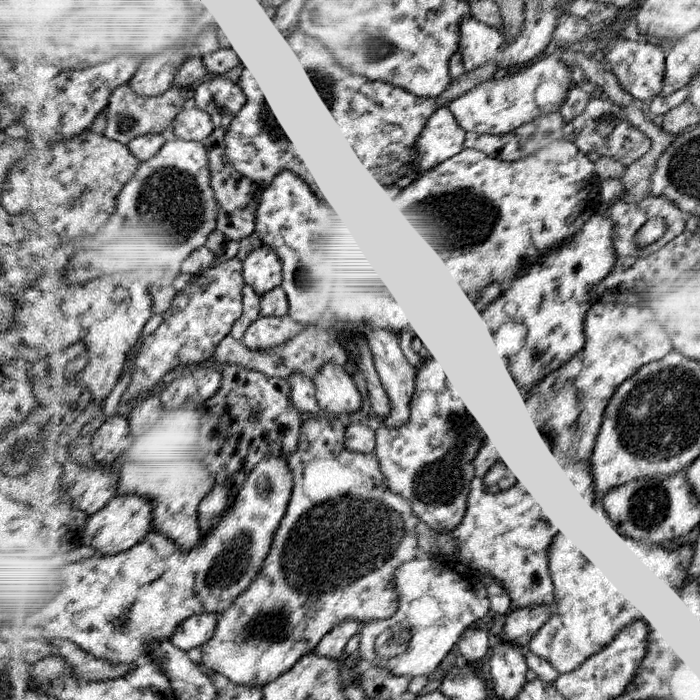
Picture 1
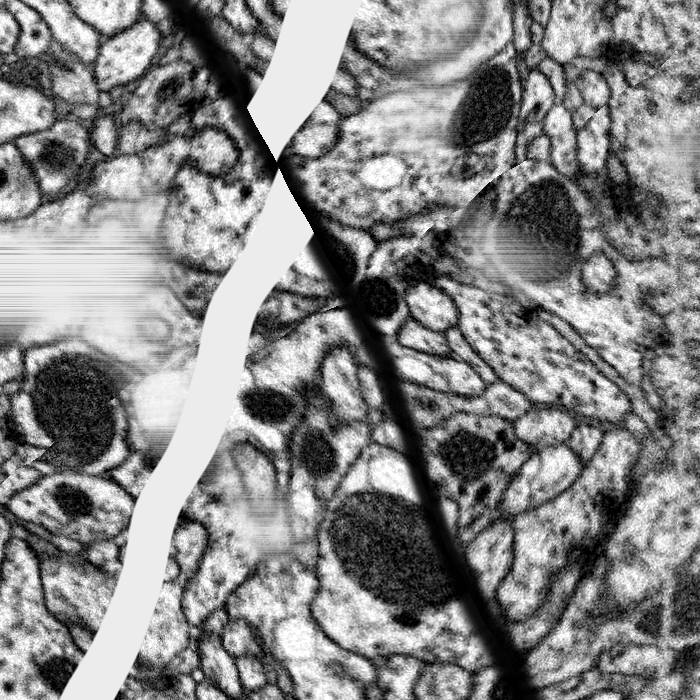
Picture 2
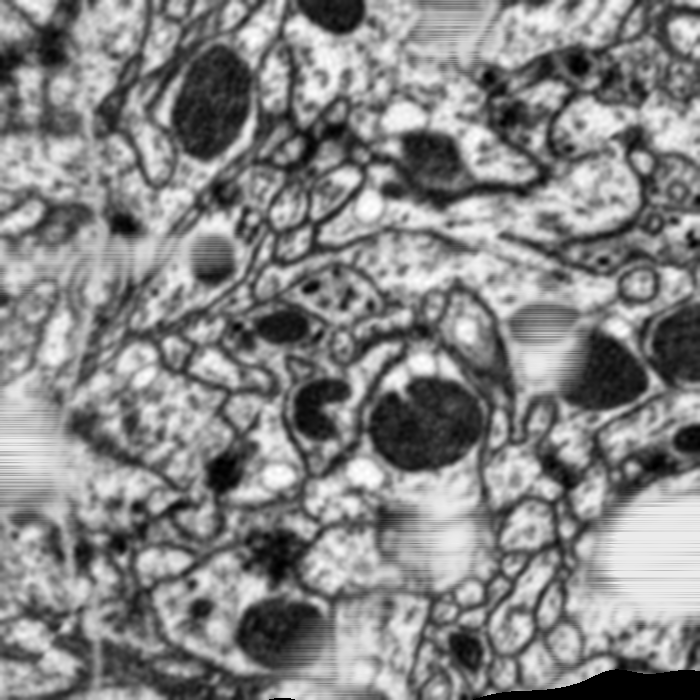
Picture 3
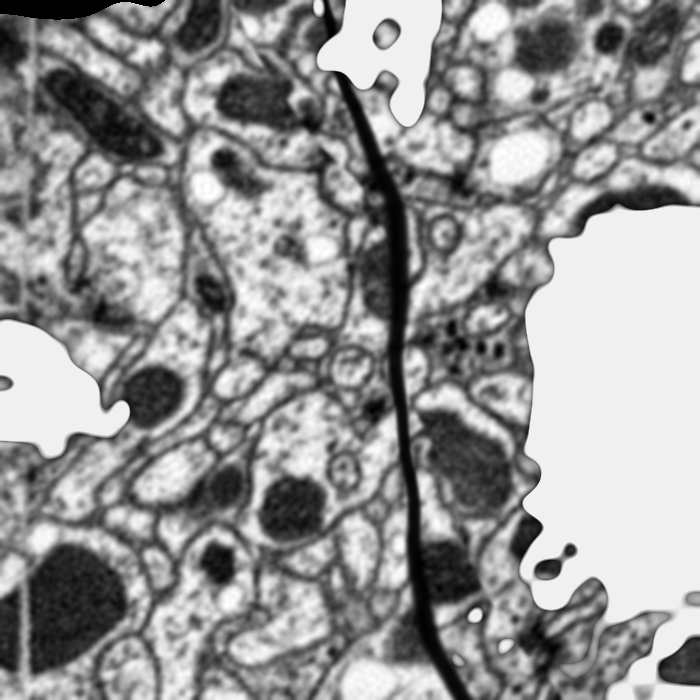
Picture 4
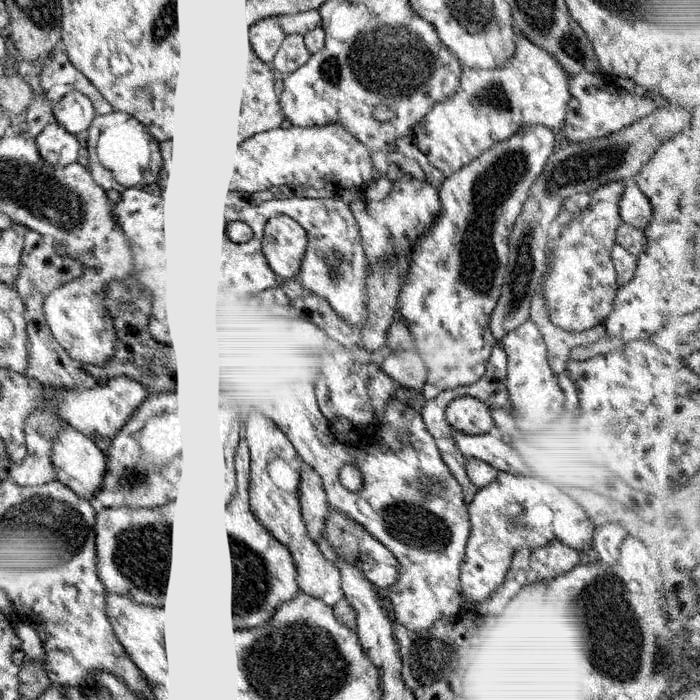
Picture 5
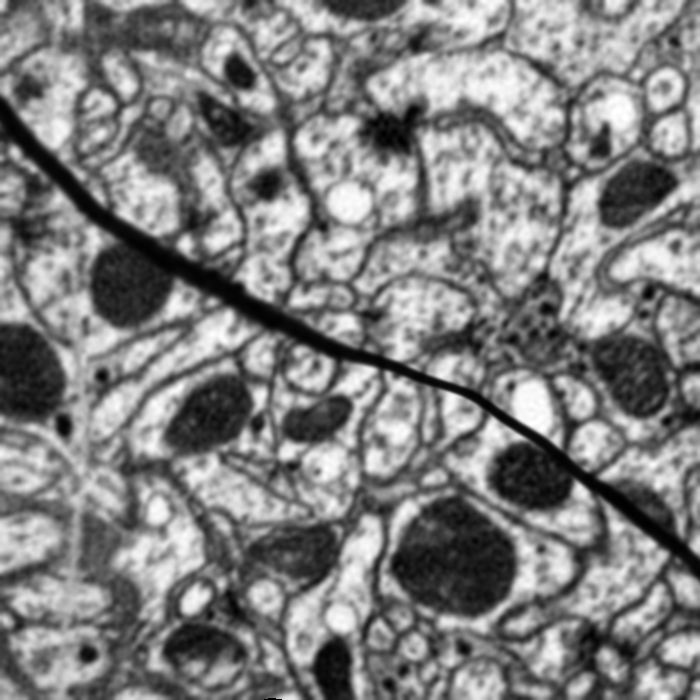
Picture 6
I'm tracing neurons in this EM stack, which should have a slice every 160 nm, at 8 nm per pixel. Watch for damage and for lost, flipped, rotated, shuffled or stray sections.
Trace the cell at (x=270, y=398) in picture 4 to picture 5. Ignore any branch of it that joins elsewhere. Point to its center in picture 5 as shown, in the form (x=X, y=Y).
(x=487, y=447)

